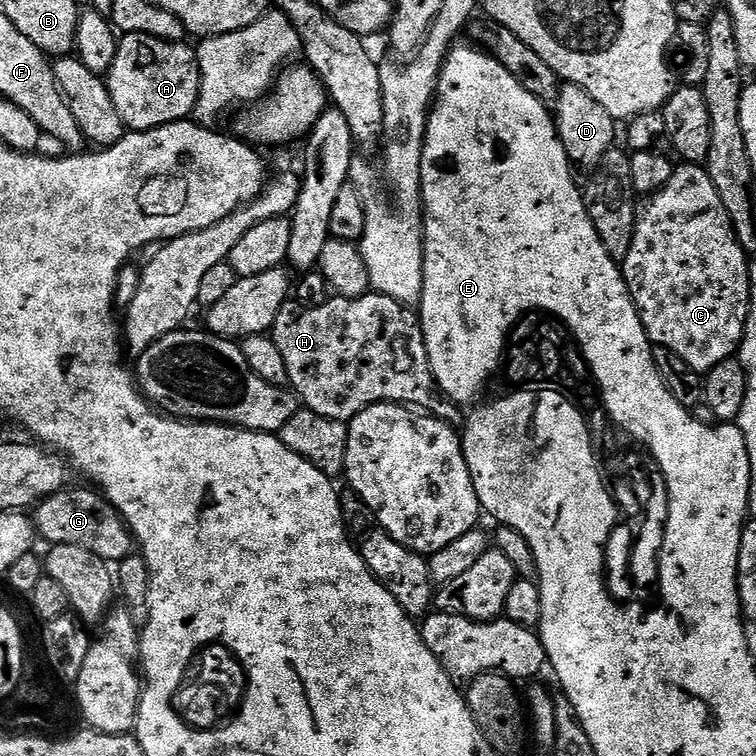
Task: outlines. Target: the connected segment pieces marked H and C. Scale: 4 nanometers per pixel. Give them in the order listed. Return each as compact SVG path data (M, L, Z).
M367 294L358 299L329 298L322 306L297 311L297 316L291 316L290 312L288 310L281 312L279 318L276 319L276 325L272 327L270 335L272 341L278 346L278 350L282 350L282 362L286 362L286 374L288 375L291 391L299 397L303 407L304 404L308 407L307 411L309 413L324 416L327 420L350 422L355 416L362 414L362 410L366 410L375 404L399 404L409 410L432 410L432 407L435 406L438 389L435 380L432 378L420 317L411 307L404 307L394 298Z
M681 163L665 188L647 197L637 211L633 242L622 271L648 339L656 348L678 354L696 372L707 374L740 351L750 310L749 263L749 253L734 234L730 214L710 182L707 167Z

